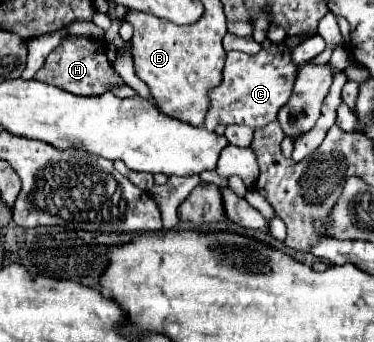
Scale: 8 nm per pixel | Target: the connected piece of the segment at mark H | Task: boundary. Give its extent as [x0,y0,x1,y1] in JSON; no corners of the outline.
[34,35,124,95]

